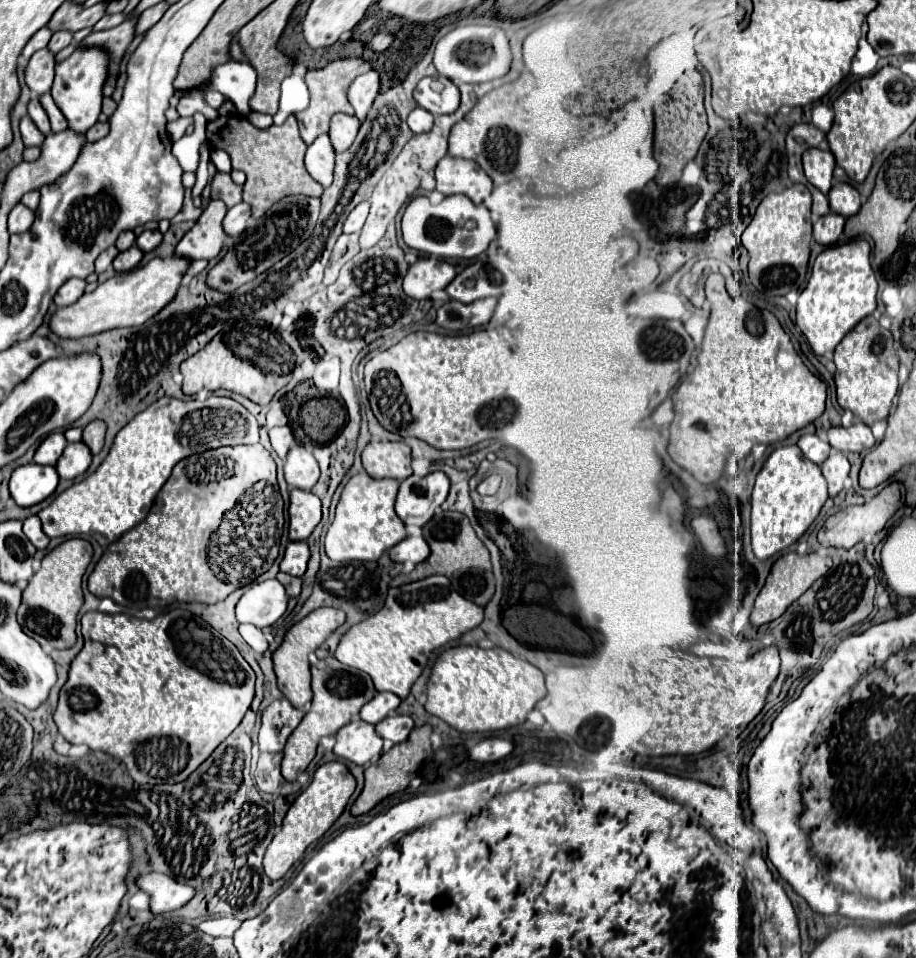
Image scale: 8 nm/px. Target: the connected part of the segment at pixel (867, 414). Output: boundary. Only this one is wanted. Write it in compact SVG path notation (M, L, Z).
M873 315L865 317L837 345L833 361L837 365L835 371L837 403L843 409L849 409L865 425L873 425L873 421L887 419L893 397L897 393L897 367L899 367L891 331L883 329Z

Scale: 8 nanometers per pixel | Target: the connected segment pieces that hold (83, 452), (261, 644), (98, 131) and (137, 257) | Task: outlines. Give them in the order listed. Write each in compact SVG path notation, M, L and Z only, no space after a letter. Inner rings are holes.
M79 441L79 443L69 443L65 447L55 469L59 469L61 479L75 479L87 471L89 463L91 463L91 451Z
M239 625L239 633L251 645L253 651L257 651L257 653L265 653L267 651L269 645L267 645L261 629L257 629L255 625Z
M97 121L97 123L85 133L85 137L87 137L89 141L99 141L99 139L103 139L107 133L109 133L109 123Z
M129 247L127 251L121 251L115 259L113 259L113 269L119 271L119 273L125 273L125 271L131 271L139 265L143 257L143 251L139 247Z

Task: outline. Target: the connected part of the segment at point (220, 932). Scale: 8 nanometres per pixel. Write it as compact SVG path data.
M221 917L221 919L207 919L199 925L199 929L207 935L213 935L213 937L231 937L237 927L241 925L239 919L233 919L233 917Z

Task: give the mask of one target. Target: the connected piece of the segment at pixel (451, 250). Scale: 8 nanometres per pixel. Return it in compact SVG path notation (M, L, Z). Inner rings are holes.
M465 195L445 197L441 203L431 205L429 197L415 197L403 213L403 239L409 247L418 252L418 259L423 256L461 257L471 259L483 253L491 239L495 237L495 225L485 207L477 207Z

